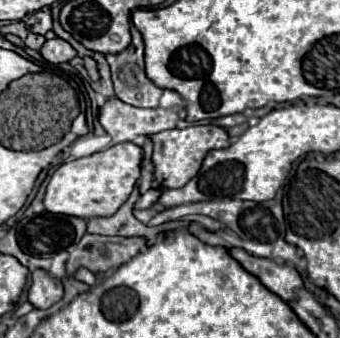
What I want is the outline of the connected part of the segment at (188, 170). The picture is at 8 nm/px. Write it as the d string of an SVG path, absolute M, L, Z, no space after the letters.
M206 124L206 126L188 126L184 130L164 130L150 136L154 142L154 154L152 154L152 164L154 164L154 178L158 180L160 188L170 190L170 188L182 188L188 180L192 180L200 166L204 156L210 150L216 148L228 148L230 140L224 128Z

